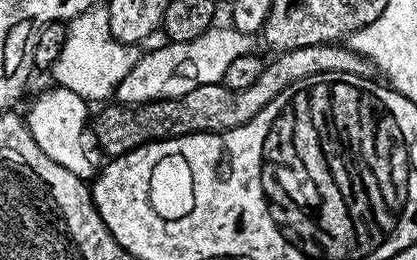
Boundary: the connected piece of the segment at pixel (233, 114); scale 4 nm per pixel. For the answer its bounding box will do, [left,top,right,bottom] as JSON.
[91,42,371,157]

